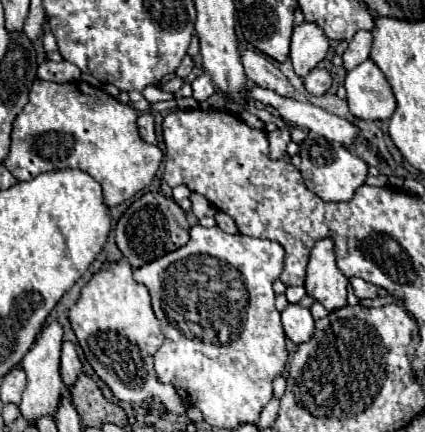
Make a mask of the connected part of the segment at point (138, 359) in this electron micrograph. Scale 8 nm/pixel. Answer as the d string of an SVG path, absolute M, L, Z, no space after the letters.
M104 261L102 267L82 287L78 301L68 313L68 319L88 363L94 367L100 379L108 383L120 401L142 403L150 397L158 397L170 413L186 415L186 405L174 387L166 387L156 379L152 357L154 351L164 343L164 335L150 307L148 289L134 281L130 263Z

